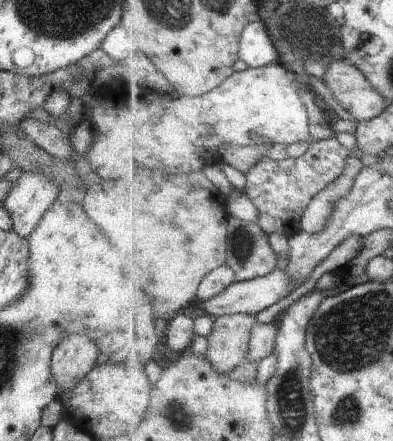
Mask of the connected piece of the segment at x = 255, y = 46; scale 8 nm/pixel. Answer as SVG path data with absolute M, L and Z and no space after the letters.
M256 20L246 26L241 37L241 60L250 68L261 68L280 60L280 55L262 21Z

